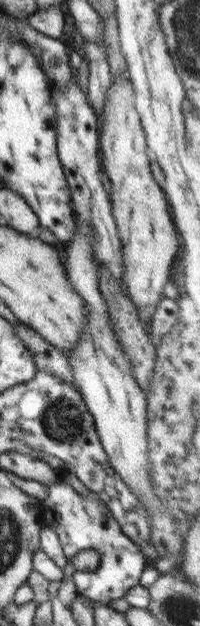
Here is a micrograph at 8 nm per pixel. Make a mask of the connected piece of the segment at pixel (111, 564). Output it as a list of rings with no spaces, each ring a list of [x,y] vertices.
[[[64,469],[52,483],[43,483],[49,488],[49,496],[41,501],[43,512],[49,517],[49,527],[55,530],[64,554],[69,559],[79,551],[93,549],[99,553],[99,565],[94,571],[76,571],[73,581],[77,592],[97,603],[121,599],[131,588],[139,585],[141,574],[147,566],[147,557],[140,547],[122,531],[110,509],[98,499],[75,491],[66,481]]]

